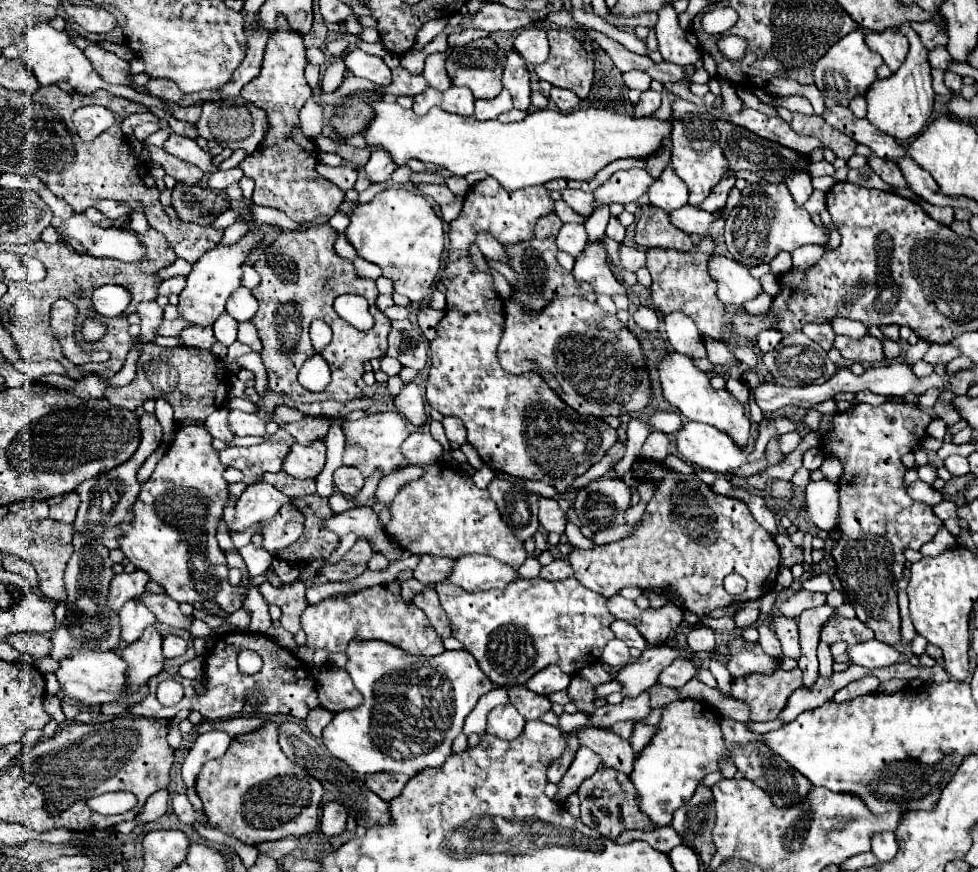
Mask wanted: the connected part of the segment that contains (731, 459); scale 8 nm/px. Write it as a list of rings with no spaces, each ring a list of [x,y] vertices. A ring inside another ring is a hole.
[[[688,421],[678,433],[676,433],[676,447],[678,453],[684,461],[692,463],[698,469],[706,469],[706,471],[716,471],[716,473],[732,473],[734,469],[738,469],[740,465],[744,465],[750,457],[750,453],[754,451],[754,443],[756,439],[750,437],[748,445],[740,447],[734,445],[734,439],[728,433],[722,433],[720,429],[714,429],[714,425],[706,425],[706,423],[694,423]]]

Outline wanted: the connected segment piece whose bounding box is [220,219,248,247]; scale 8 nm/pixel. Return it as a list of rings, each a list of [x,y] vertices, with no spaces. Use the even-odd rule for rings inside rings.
[[[238,219],[232,227],[228,227],[226,231],[224,231],[224,237],[222,237],[222,241],[220,241],[220,245],[224,245],[224,247],[230,247],[230,245],[234,245],[234,243],[238,243],[244,235],[246,235],[246,231],[248,231],[248,223],[244,221],[244,219]]]

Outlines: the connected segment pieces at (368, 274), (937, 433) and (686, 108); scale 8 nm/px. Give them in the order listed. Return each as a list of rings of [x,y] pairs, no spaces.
[[[362,257],[354,259],[354,267],[356,267],[356,273],[360,277],[366,277],[366,279],[378,279],[382,275],[382,269],[378,265],[374,265],[374,263],[370,263],[370,261],[362,259]]]
[[[936,417],[936,419],[932,419],[932,423],[928,425],[926,431],[928,431],[928,435],[932,435],[932,437],[936,437],[936,439],[942,439],[944,433],[946,433],[946,427],[948,427],[948,425],[946,425],[942,419]]]
[[[676,97],[676,101],[672,103],[670,141],[672,141],[672,167],[676,175],[688,185],[690,191],[688,203],[696,207],[702,203],[702,199],[708,197],[712,187],[720,181],[722,173],[728,171],[728,163],[718,145],[716,119],[706,111],[706,107]]]

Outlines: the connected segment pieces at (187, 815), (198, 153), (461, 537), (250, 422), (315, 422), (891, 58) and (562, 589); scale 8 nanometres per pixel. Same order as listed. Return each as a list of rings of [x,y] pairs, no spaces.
[[[174,797],[174,799],[172,799],[172,811],[176,813],[176,817],[178,817],[182,823],[188,823],[188,825],[192,825],[194,821],[206,823],[206,817],[204,817],[202,813],[194,813],[188,797]]]
[[[172,133],[172,135],[168,137],[168,141],[162,145],[162,149],[164,149],[166,153],[170,153],[170,155],[182,159],[182,161],[186,161],[186,163],[192,163],[192,165],[200,167],[206,175],[218,169],[218,167],[210,161],[210,155],[208,155],[206,151],[202,151],[194,139],[180,137],[180,135]]]
[[[442,461],[422,465],[422,469],[422,477],[404,483],[390,505],[392,519],[386,525],[386,531],[402,549],[414,555],[436,555],[450,559],[458,559],[468,553],[484,553],[514,569],[524,563],[524,545],[502,521],[488,489],[478,489],[470,475],[452,469]]]
[[[230,411],[228,421],[230,421],[230,429],[234,435],[266,437],[266,423],[258,415],[250,415],[244,411]]]
[[[308,415],[302,421],[292,421],[284,425],[284,429],[290,435],[294,435],[296,441],[302,445],[308,445],[314,439],[324,439],[328,433],[328,427],[330,427],[328,417],[314,417],[314,415]]]
[[[892,29],[882,31],[882,33],[868,33],[866,45],[882,55],[882,59],[890,67],[890,71],[896,71],[908,53],[906,37],[900,33],[894,33]]]
[[[574,575],[562,581],[544,581],[540,577],[518,579],[512,581],[506,589],[490,589],[478,593],[468,593],[450,583],[438,583],[434,589],[438,591],[440,605],[448,615],[452,637],[462,641],[464,649],[474,655],[480,669],[498,687],[510,681],[524,685],[530,677],[534,677],[548,665],[558,665],[568,675],[578,673],[580,669],[596,663],[606,641],[614,639],[614,633],[610,629],[614,617],[606,609],[606,597],[586,589]]]

